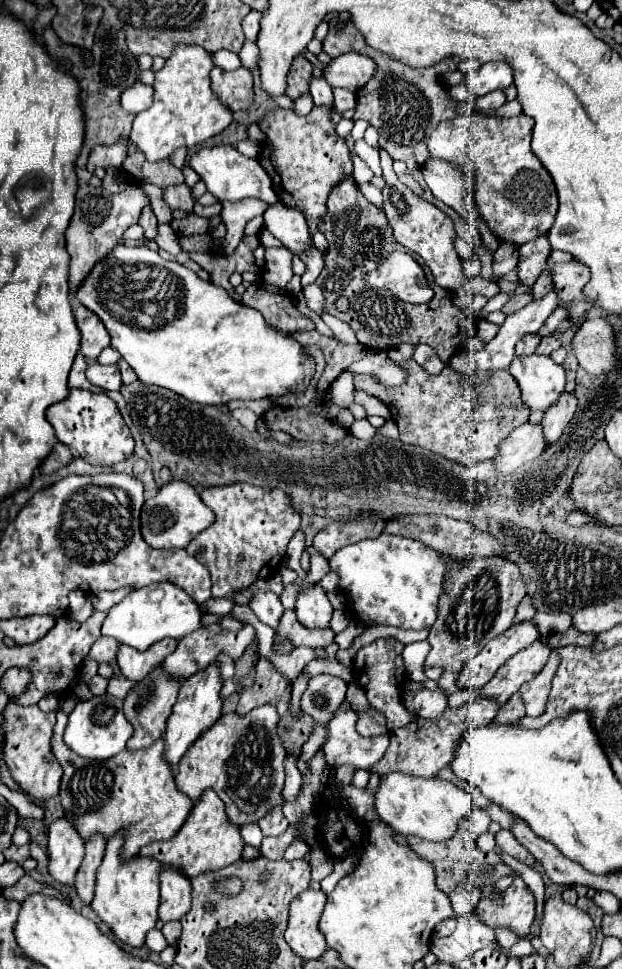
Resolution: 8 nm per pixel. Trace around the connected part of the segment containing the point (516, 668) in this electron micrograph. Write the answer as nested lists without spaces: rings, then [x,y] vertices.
[[[536,639],[528,649],[522,649],[514,657],[510,657],[496,673],[496,677],[484,685],[480,695],[490,695],[494,697],[500,705],[504,705],[518,689],[522,683],[530,681],[536,677],[542,667],[546,665],[552,649],[544,645],[542,639]]]

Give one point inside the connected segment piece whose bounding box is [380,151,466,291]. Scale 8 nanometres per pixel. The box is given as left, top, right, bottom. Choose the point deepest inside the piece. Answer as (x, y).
(418, 225)

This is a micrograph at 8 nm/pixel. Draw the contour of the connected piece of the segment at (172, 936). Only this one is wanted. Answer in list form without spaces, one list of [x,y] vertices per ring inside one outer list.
[[[176,921],[176,923],[166,923],[164,927],[162,927],[162,933],[164,933],[164,937],[166,937],[166,941],[170,943],[170,945],[176,945],[176,941],[178,941],[178,935],[180,935],[180,923]]]

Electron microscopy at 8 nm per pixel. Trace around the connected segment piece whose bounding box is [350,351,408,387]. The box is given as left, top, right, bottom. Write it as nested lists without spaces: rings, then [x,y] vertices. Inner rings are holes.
[[[368,351],[364,359],[350,367],[352,373],[368,373],[378,379],[380,385],[386,387],[400,387],[408,379],[408,371],[394,363],[386,351]]]

